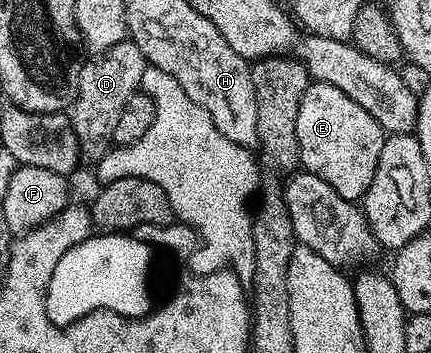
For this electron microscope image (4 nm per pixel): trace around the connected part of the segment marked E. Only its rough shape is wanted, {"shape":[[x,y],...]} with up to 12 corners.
{"shape":[[325,82],[298,104],[300,166],[363,199],[385,130]]}

